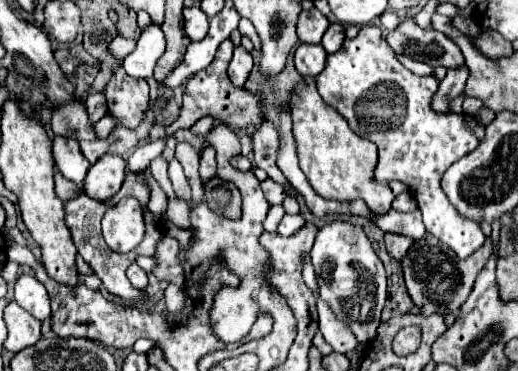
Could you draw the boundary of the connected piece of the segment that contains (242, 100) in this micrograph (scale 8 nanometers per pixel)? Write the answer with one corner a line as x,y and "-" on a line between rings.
232,40
222,42
218,46
214,62
206,70
198,72
196,76
192,76
186,82
186,92
184,92
180,118
174,124
170,124
170,126
174,126
174,132
178,128
190,126
190,122
198,122
198,114
214,116
216,120
222,120
222,122
230,124
232,130
248,130
248,132
252,132
256,128
256,124
260,124
260,120
264,118
264,110
262,110
260,100
256,96
252,96
250,92
246,92
244,88
234,88
234,84
230,84
230,80
228,80
227,68
234,48

